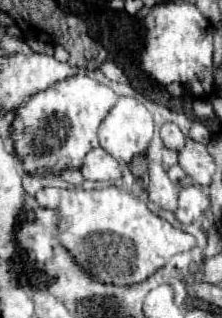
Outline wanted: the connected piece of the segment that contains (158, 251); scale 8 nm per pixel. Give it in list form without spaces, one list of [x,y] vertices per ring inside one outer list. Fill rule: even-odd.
[[[116,186],[102,190],[66,190],[44,188],[36,194],[44,208],[58,210],[58,240],[74,256],[74,260],[96,280],[114,286],[130,286],[144,282],[160,270],[174,254],[194,246],[194,236],[174,228],[166,220],[152,214],[134,194]]]

